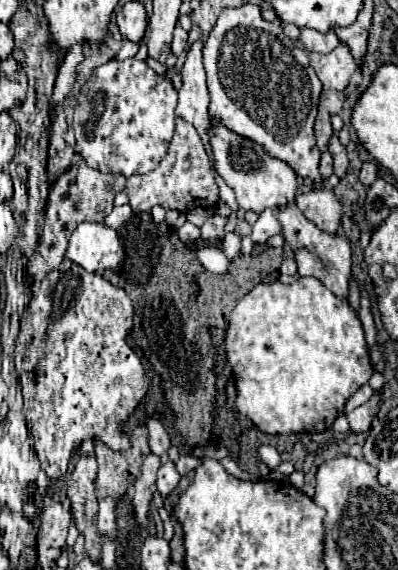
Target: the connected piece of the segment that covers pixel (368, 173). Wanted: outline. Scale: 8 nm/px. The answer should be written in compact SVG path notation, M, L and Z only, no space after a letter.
M366 161L364 165L362 165L362 169L360 169L360 181L366 185L366 187L370 187L374 181L376 181L376 163L372 163L372 161Z

